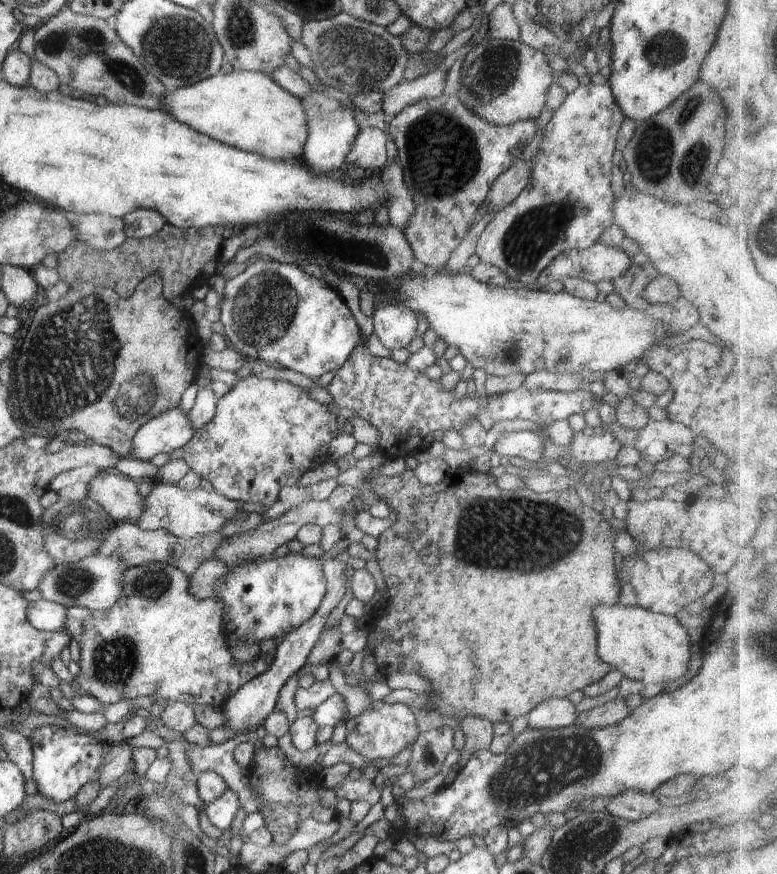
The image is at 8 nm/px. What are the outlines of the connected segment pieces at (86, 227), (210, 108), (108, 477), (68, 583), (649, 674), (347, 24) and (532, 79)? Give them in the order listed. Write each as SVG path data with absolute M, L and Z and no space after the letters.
M68 213L67 217L72 223L72 228L76 230L76 240L88 244L92 250L114 250L127 239L122 218L74 213Z
M236 70L230 74L218 72L216 76L194 84L168 90L162 96L162 110L178 122L188 124L200 132L244 152L260 154L270 160L302 160L304 144L308 138L308 118L299 98L286 92L267 74Z
M111 470L98 473L88 485L88 498L98 502L114 520L136 523L144 512L144 498L134 478Z
M116 554L100 556L88 555L76 563L57 563L38 584L41 598L68 607L86 607L91 611L106 610L120 598L122 566Z
M616 603L596 606L592 618L596 622L598 656L626 678L644 684L670 684L686 672L693 643L677 616L652 612L639 605Z
M338 14L322 22L316 22L316 20L306 22L302 27L300 41L310 52L314 64L313 70L321 82L326 86L336 88L336 91L347 92L350 100L366 91L381 88L383 92L386 92L404 80L404 68L406 68L410 53L406 52L406 48L402 46L400 36L392 36L390 32L386 32L386 27L382 28L380 25L348 16L348 14Z
M485 39L468 52L460 73L458 100L478 118L496 126L512 126L521 120L536 120L547 101L552 75L548 58L519 40Z

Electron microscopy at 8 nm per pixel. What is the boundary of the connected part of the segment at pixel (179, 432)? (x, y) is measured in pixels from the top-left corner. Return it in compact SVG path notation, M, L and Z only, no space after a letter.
M176 406L140 426L133 436L130 458L150 461L160 452L168 454L183 448L195 434L196 430L190 426L188 414Z

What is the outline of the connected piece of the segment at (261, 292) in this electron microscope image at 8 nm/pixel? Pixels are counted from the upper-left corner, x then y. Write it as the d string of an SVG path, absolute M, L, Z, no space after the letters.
M260 256L260 260L252 260L247 268L241 274L236 277L227 280L224 286L224 300L222 300L222 306L220 309L220 320L224 327L225 339L228 341L229 346L236 352L243 354L249 361L259 361L266 362L269 367L279 367L279 368L289 368L294 370L294 372L299 372L300 374L305 374L311 379L318 379L322 374L330 372L330 370L338 370L345 362L350 358L352 352L354 352L356 346L360 342L366 342L368 337L365 337L360 328L358 328L358 323L346 302L344 302L343 296L335 289L333 289L327 283L322 282L322 280L317 280L314 276L310 276L308 272L304 272L302 268L298 268L294 263L280 263L274 259L266 260L264 256Z

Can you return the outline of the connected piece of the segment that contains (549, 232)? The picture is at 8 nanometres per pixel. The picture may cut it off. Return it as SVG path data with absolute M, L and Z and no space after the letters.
M608 83L580 85L568 93L560 108L553 113L539 150L531 159L532 178L528 186L510 204L495 213L482 230L475 250L481 262L505 272L516 286L536 287L538 274L560 252L586 249L599 241L600 234L614 224L614 194L610 187L612 154L624 118Z

